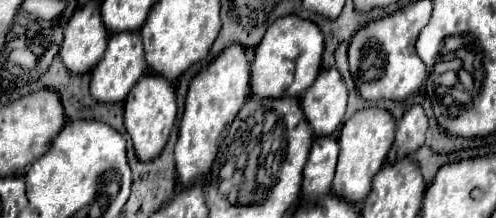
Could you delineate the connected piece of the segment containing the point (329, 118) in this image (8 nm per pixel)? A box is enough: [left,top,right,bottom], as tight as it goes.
[301,68,347,136]

